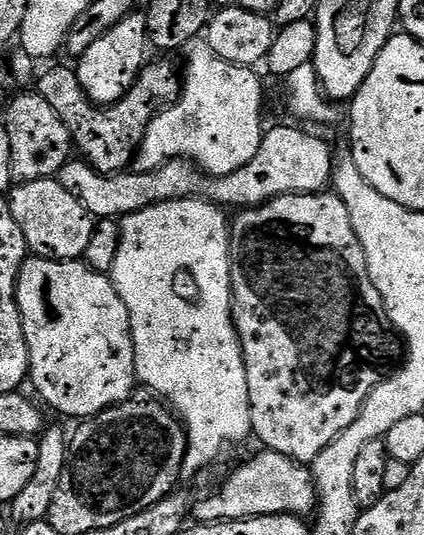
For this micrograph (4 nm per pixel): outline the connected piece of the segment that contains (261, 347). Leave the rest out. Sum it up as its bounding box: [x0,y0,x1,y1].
[230,192,405,463]

